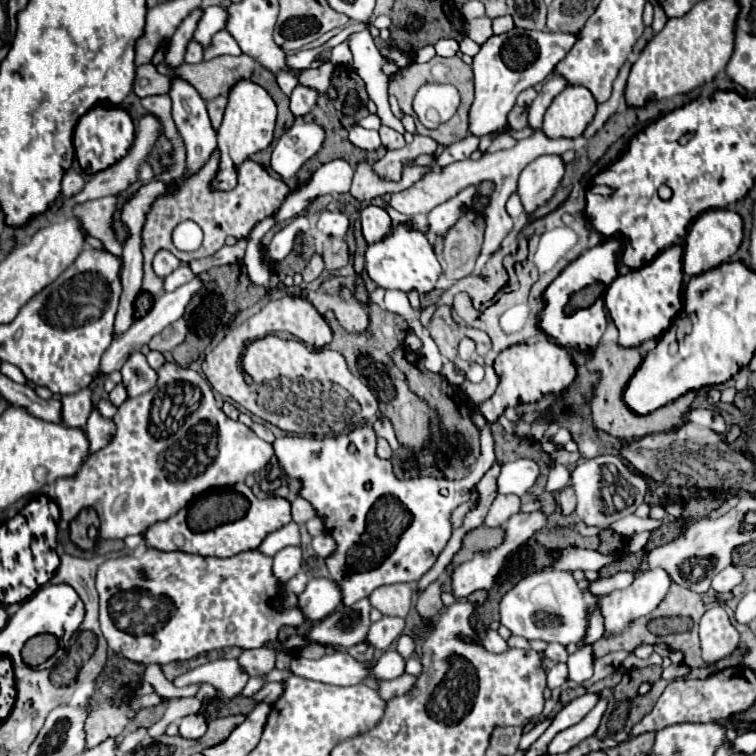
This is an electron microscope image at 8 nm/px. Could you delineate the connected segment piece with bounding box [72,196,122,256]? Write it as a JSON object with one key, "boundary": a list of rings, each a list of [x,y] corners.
{"boundary":[[[104,196],[98,200],[84,202],[82,206],[76,206],[72,212],[84,220],[84,226],[92,238],[98,238],[104,248],[116,256],[120,256],[122,246],[114,232],[114,210],[118,204],[118,196]]]}

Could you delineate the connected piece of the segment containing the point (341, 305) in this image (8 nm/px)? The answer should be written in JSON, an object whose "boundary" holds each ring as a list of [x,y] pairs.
{"boundary":[[[304,290],[300,296],[304,300],[310,300],[310,304],[314,304],[314,308],[320,314],[332,310],[340,326],[348,332],[364,332],[370,324],[368,314],[360,302],[346,302],[340,296],[330,296],[330,294],[312,292],[312,290]]]}

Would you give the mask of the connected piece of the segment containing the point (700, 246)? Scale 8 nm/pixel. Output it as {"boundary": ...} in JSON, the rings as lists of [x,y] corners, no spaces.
{"boundary":[[[710,210],[704,212],[690,228],[686,242],[684,242],[684,272],[690,276],[702,274],[706,270],[712,270],[724,262],[728,262],[734,252],[740,248],[744,238],[744,222],[742,216],[734,210]]]}

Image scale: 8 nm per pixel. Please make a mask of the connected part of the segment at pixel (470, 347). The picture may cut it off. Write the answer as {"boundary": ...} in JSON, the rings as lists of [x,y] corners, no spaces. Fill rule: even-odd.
{"boundary":[[[462,338],[460,340],[460,350],[458,350],[458,356],[462,358],[462,360],[470,360],[472,358],[472,354],[474,354],[474,350],[476,350],[476,344],[474,344],[474,340],[470,340],[470,338]]]}

